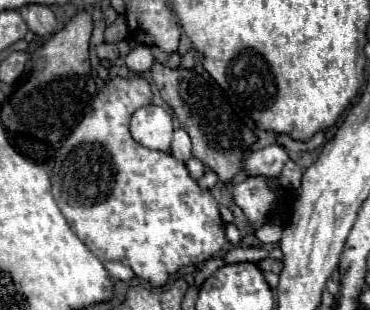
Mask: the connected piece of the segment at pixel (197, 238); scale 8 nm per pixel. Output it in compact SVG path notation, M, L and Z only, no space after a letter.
M115 77L101 87L93 99L91 111L83 117L77 129L67 137L55 157L51 173L53 195L59 203L61 213L71 225L73 233L85 243L85 247L101 261L119 261L129 265L137 277L149 281L153 287L163 287L179 267L201 265L207 259L221 253L225 247L225 223L219 215L215 197L201 189L191 179L183 161L171 153L151 151L139 145L129 133L131 115L153 99L151 85L141 77Z

